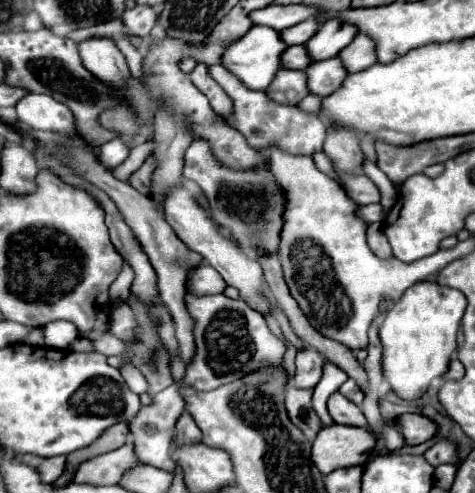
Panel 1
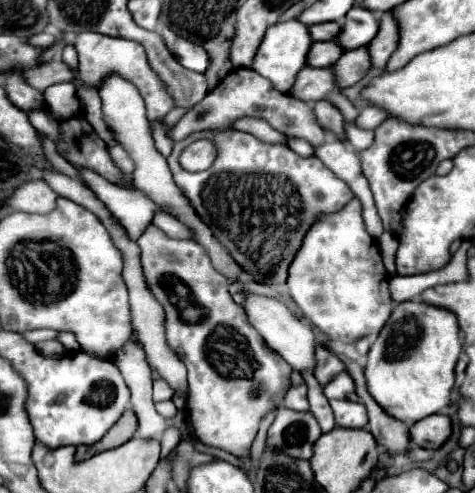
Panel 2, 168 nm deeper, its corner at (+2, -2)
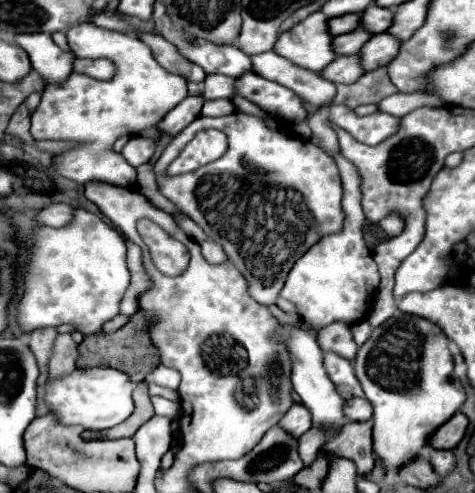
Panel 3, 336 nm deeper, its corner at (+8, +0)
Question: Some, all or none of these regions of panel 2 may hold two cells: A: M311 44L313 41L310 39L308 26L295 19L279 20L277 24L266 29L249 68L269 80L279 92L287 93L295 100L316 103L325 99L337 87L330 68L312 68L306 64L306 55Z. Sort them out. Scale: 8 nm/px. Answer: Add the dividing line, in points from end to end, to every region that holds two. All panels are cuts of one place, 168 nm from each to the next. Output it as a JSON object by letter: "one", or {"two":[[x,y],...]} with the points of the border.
{"A":{"two":[[307,65],[297,73],[287,92]]}}

